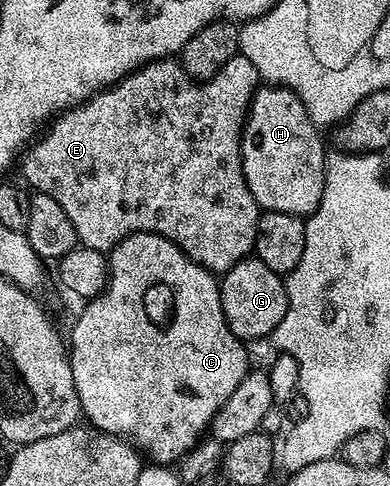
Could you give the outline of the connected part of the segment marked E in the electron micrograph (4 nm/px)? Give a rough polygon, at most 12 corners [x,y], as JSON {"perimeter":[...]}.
{"perimeter":[[161,58],[23,155],[79,245],[161,234],[222,276],[261,216],[261,85]]}

